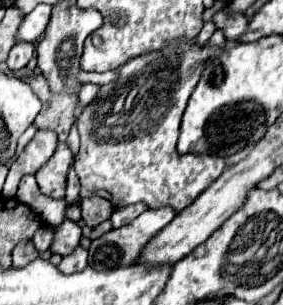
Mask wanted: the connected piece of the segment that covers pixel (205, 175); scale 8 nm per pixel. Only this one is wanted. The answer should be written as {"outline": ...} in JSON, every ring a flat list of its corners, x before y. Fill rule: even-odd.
{"outline":[[174,41,168,43,162,51,130,59,122,67,118,81,112,85,102,85,98,99,84,107,78,117,78,133,82,145,74,159,74,169,82,185,80,197,104,195,116,209,134,203,146,203,148,209,172,205,176,211,182,211,222,173,224,159,196,153,180,155,176,151,182,113,198,83,200,71,210,57,212,49,194,47,194,41]]}

